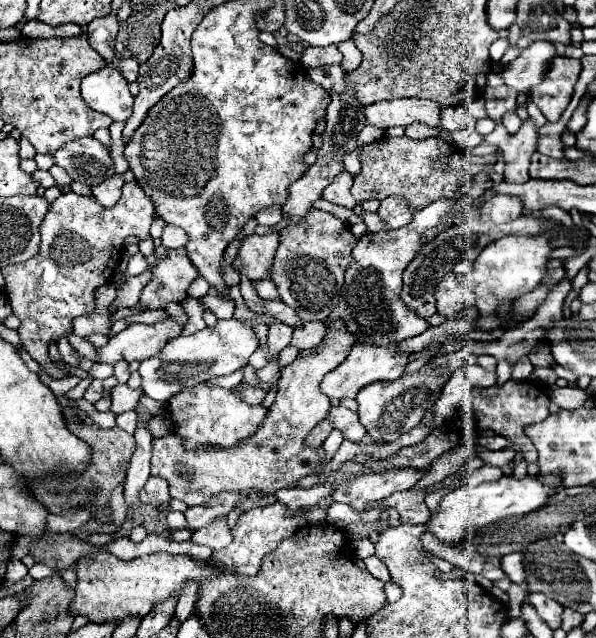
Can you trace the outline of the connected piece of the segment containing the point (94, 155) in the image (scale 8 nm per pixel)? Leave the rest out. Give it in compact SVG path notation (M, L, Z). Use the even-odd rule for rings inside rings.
M93 136L73 140L55 154L55 164L65 168L73 180L87 186L97 186L115 176L115 164L109 148Z

